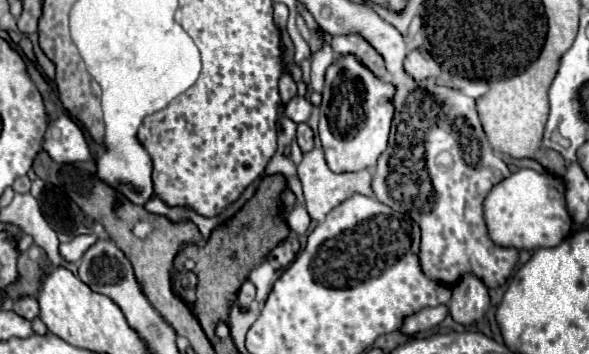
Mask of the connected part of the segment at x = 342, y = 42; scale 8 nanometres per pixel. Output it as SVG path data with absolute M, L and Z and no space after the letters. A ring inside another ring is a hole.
M356 33L336 35L332 39L332 49L336 53L354 53L370 71L374 71L378 77L386 77L384 59L380 53L376 53L376 49L372 49L372 45L368 45L368 41L364 41L364 37L356 37Z

